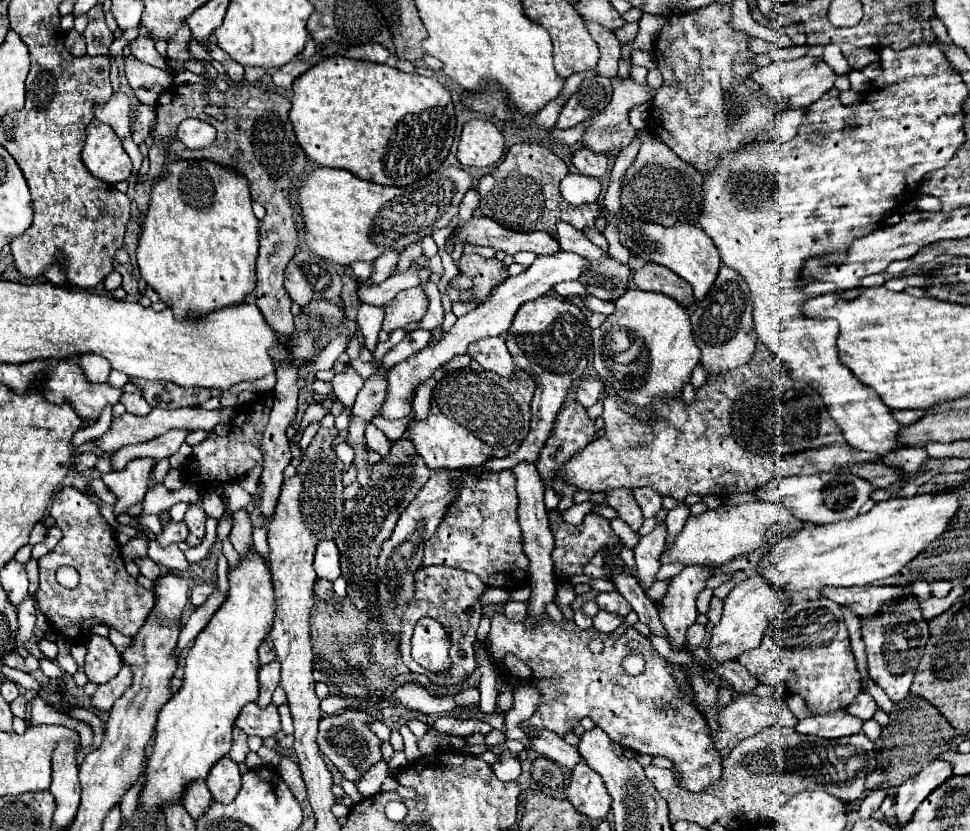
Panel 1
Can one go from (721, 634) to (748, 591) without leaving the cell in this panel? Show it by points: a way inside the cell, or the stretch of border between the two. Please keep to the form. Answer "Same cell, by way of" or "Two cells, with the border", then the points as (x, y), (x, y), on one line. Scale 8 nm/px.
Same cell, by way of (738, 613)

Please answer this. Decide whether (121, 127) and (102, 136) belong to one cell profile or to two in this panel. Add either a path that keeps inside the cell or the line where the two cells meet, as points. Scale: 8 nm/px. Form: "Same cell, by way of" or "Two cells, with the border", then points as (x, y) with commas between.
Two cells, with the border (95, 118), (110, 126), (111, 130), (114, 130), (114, 133), (120, 138), (122, 147), (124, 147), (132, 160), (131, 175)

